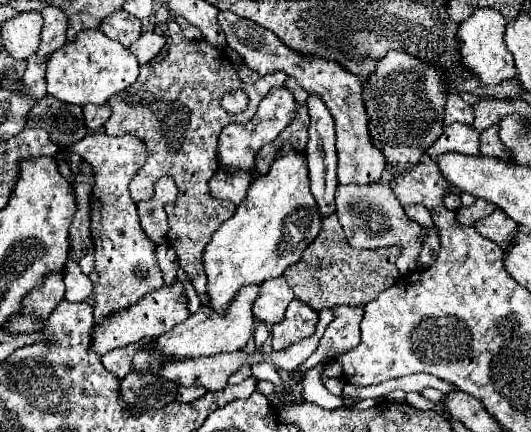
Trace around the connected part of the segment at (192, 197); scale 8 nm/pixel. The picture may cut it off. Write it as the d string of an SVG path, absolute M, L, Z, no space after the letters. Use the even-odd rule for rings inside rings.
M169 22L171 46L167 58L155 64L141 66L139 78L125 88L123 92L109 98L111 118L105 124L107 136L125 136L131 134L145 142L147 162L135 174L129 184L131 198L151 200L153 184L163 176L173 176L177 184L177 202L167 204L165 212L169 218L167 240L169 246L177 252L179 266L187 272L193 282L193 288L199 296L205 294L207 276L203 268L203 250L209 244L209 238L225 220L235 214L235 204L229 200L217 200L211 196L209 180L219 170L219 160L215 154L217 138L221 128L231 122L247 122L253 118L259 102L273 90L281 88L287 80L285 72L273 72L261 76L253 84L241 82L237 72L233 72L229 58L219 48L209 46L205 40L187 40L179 30L177 22ZM229 90L243 90L249 98L247 108L241 114L229 114L221 106L221 98Z

